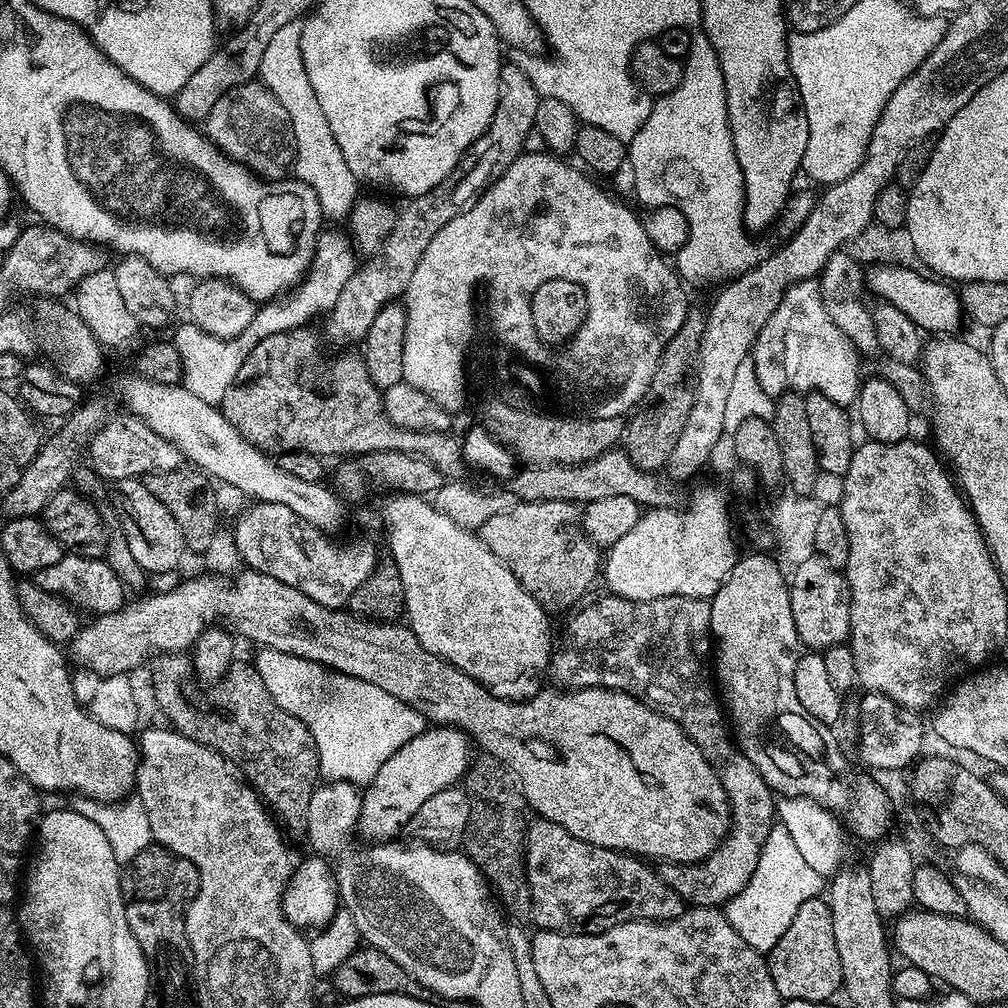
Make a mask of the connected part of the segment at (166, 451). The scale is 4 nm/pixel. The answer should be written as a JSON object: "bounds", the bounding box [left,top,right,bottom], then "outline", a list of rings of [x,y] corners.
{"bounds":[90,415,181,482],"outline":[[[113,415],[105,420],[102,430],[98,430],[98,434],[91,442],[90,456],[92,452],[93,464],[91,467],[97,477],[104,479],[105,476],[109,482],[135,480],[147,478],[154,472],[169,472],[181,467],[180,451],[166,438],[162,438],[162,434],[156,434],[145,420],[139,420],[137,416],[123,415]]]}

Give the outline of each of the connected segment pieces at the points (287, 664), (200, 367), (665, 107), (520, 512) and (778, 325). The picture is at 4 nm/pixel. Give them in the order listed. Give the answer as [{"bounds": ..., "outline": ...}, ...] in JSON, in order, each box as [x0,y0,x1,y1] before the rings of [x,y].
[{"bounds":[254,647,425,786],"outline":[[[261,647],[257,652],[260,653],[256,656],[254,671],[262,674],[262,682],[266,682],[266,690],[270,690],[274,702],[278,702],[282,710],[297,716],[310,730],[314,746],[318,750],[320,774],[325,781],[341,780],[357,786],[367,786],[374,774],[382,770],[386,758],[394,754],[394,750],[402,750],[402,746],[406,746],[410,738],[422,734],[425,730],[425,718],[418,714],[418,710],[406,706],[406,702],[394,698],[394,694],[386,694],[386,690],[381,690],[370,682],[333,672],[318,662],[301,656],[291,656],[282,650]]]},{"bounds":[174,231,358,406],"outline":[[[321,231],[316,238],[316,247],[310,256],[310,263],[307,272],[303,273],[302,279],[285,295],[261,303],[256,309],[254,318],[250,321],[250,326],[242,330],[229,340],[218,338],[214,334],[206,334],[197,324],[185,322],[176,332],[174,343],[178,350],[178,358],[182,358],[182,370],[184,388],[190,390],[190,394],[195,394],[197,398],[202,398],[202,402],[210,402],[217,406],[223,405],[226,390],[238,378],[238,370],[242,370],[242,362],[258,346],[262,338],[270,338],[270,334],[282,334],[286,330],[305,327],[316,315],[320,308],[331,310],[334,302],[338,302],[338,294],[342,294],[346,282],[356,272],[358,259],[352,253],[354,244],[343,231],[327,232]]]},{"bounds":[626,24,762,284],"outline":[[[687,24],[684,29],[690,34],[690,50],[682,61],[684,77],[674,91],[653,99],[646,122],[638,134],[627,141],[626,164],[629,169],[632,167],[632,188],[642,203],[674,207],[686,218],[688,237],[674,254],[675,271],[685,281],[697,280],[700,284],[708,284],[711,280],[727,282],[759,264],[762,252],[748,241],[750,236],[744,227],[744,179],[732,149],[726,90],[716,88],[716,84],[700,84],[700,40],[696,40],[696,28],[692,28],[692,24]]]},{"bounds":[478,500,602,610],"outline":[[[547,500],[533,504],[517,502],[508,512],[494,514],[490,522],[479,528],[478,535],[480,541],[490,550],[490,554],[501,560],[514,574],[514,578],[518,578],[522,587],[532,593],[533,598],[540,601],[548,610],[568,608],[575,600],[583,601],[588,587],[598,580],[598,573],[602,568],[601,549],[589,540],[578,519],[577,505],[570,500],[562,502]]]},{"bounds":[750,279,862,406],"outline":[[[815,279],[802,280],[791,284],[782,294],[778,306],[762,326],[752,346],[750,363],[754,366],[754,374],[758,378],[758,386],[766,395],[779,398],[785,394],[807,394],[821,392],[830,402],[841,406],[855,405],[856,397],[860,395],[862,375],[860,376],[860,360],[857,350],[847,336],[834,326],[830,314],[826,314],[826,306],[822,306],[820,285]]]}]

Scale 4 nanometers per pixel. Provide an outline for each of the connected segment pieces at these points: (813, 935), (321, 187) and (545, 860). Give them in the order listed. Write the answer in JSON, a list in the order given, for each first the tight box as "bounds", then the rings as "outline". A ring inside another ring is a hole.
[{"bounds":[766,898,844,1002],"outline":[[[817,898],[802,902],[802,906],[798,906],[798,914],[794,914],[794,922],[790,922],[786,934],[778,938],[778,946],[767,953],[766,959],[770,978],[774,978],[774,986],[783,1001],[827,1002],[835,992],[839,993],[844,983],[844,971],[838,962],[838,946],[834,946],[834,918],[827,899]]]},{"bounds":[259,20,362,221],"outline":[[[295,20],[290,22],[290,26],[282,26],[282,30],[274,34],[262,58],[259,79],[265,88],[275,94],[278,102],[282,102],[292,123],[292,135],[296,138],[295,179],[316,195],[325,221],[343,221],[356,205],[362,184],[356,179],[354,170],[346,166],[346,158],[342,158],[342,150],[338,150],[338,142],[334,142],[334,134],[330,131],[330,122],[326,122],[326,114],[322,114],[322,106],[318,104],[318,98],[314,94],[314,86],[310,86],[310,78],[306,78],[300,45],[300,25],[301,21]]]},{"bounds":[524,819,686,934],"outline":[[[533,819],[528,825],[528,834],[524,841],[524,872],[528,876],[528,889],[532,895],[532,914],[531,923],[536,923],[537,929],[545,932],[579,932],[587,934],[590,932],[605,932],[607,928],[613,928],[619,924],[625,924],[631,920],[655,920],[663,922],[678,918],[686,910],[686,905],[680,896],[674,890],[670,890],[670,886],[666,886],[666,882],[660,877],[659,871],[651,872],[649,865],[643,859],[637,858],[631,854],[623,852],[615,852],[609,848],[599,848],[590,842],[582,842],[578,838],[574,838],[574,834],[570,834],[570,830],[562,830],[562,826],[558,826],[549,820]]]}]

